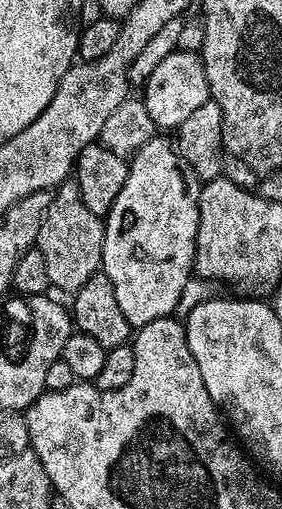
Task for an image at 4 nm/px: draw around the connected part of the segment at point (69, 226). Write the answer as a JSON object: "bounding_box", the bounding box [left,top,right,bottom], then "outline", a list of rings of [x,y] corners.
{"bounding_box":[35,177,105,293],"outline":[[[70,177],[52,192],[53,200],[39,225],[35,250],[43,253],[47,277],[54,288],[76,293],[91,277],[101,271],[105,224],[102,216],[83,205],[76,178]]]}

